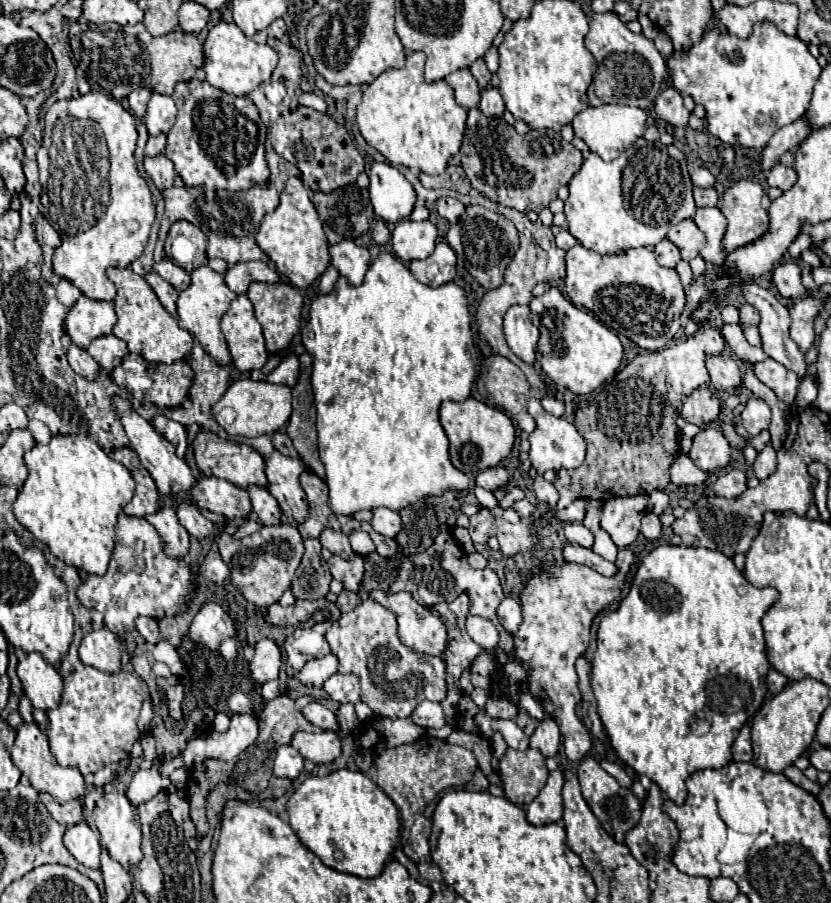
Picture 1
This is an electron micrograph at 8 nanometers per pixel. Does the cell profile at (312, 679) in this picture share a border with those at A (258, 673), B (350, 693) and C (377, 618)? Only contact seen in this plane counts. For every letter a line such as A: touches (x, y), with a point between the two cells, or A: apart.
A: apart
B: touches (328, 677)
C: touches (337, 660)

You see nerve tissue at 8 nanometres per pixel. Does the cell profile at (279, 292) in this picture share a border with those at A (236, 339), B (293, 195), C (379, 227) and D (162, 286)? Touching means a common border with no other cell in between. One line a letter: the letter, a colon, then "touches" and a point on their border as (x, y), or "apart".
A: touches (258, 322)
B: touches (292, 284)
C: apart
D: apart

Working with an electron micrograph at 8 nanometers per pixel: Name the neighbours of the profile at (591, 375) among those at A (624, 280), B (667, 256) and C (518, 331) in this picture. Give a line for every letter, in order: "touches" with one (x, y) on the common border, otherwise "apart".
A: touches (589, 312)
B: apart
C: touches (537, 327)

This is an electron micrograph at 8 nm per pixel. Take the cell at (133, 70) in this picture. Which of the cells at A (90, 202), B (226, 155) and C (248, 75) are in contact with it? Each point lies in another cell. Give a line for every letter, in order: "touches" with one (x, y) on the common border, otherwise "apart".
A: touches (112, 97)
B: touches (179, 82)
C: touches (203, 56)

